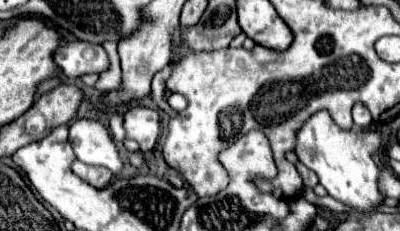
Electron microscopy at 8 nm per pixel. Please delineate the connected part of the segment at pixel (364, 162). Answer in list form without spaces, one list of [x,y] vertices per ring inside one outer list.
[[[317,111],[297,131],[295,153],[305,167],[317,173],[319,183],[333,199],[359,211],[371,211],[377,203],[383,203],[383,197],[377,191],[379,169],[373,159],[381,147],[381,141],[383,135],[379,131],[341,129],[335,125],[329,111]]]

